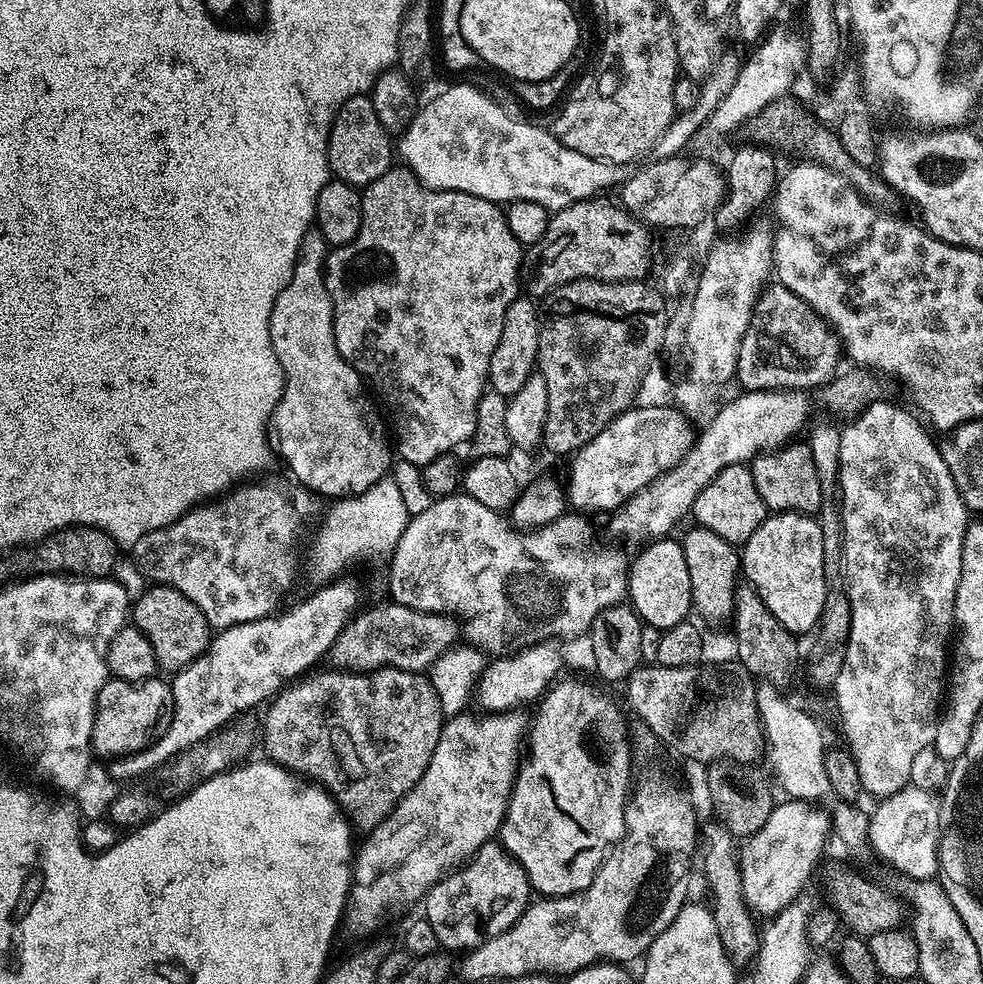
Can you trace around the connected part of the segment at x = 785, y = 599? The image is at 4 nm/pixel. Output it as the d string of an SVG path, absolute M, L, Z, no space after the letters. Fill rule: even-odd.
M799 512L770 514L742 546L742 576L787 632L811 633L820 623L826 602L819 523L811 515Z

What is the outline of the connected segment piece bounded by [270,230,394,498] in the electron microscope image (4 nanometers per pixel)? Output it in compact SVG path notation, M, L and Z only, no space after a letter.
M310 230L302 238L300 249L296 255L294 262L294 270L290 274L290 282L286 282L286 286L278 294L278 298L274 300L274 310L270 314L270 342L274 346L274 356L278 358L278 362L284 371L284 393L276 407L276 415L274 417L274 425L276 424L276 432L274 428L274 436L280 439L280 452L284 455L284 460L288 463L290 471L296 475L296 480L300 484L305 484L312 492L317 492L320 496L332 496L328 498L343 498L345 496L357 496L366 490L370 490L370 486L374 486L379 480L385 479L389 475L388 467L392 464L392 456L394 460L394 448L390 442L390 436L384 433L384 424L380 421L380 416L376 413L374 405L368 401L368 396L364 393L366 389L365 381L360 373L354 370L354 366L350 362L346 362L346 358L342 358L342 354L336 345L334 338L334 318L332 317L332 303L330 302L330 294L328 287L324 281L324 269L330 245L322 238L319 230Z

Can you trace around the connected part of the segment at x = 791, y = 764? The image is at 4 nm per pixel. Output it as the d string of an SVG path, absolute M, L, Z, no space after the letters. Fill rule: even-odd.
M764 682L756 692L756 708L764 739L766 758L776 770L776 780L784 787L784 796L793 800L824 802L833 799L830 778L826 778L824 754L826 743L816 720L808 712L803 712L796 704L791 704L786 697L780 696L777 687Z

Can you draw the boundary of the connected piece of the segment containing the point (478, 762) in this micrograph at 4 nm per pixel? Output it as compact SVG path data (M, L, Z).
M503 710L503 711L489 711L487 714L488 716L468 716L469 714L461 714L458 716L453 716L451 718L445 719L444 721L444 729L442 730L442 734L438 738L438 746L434 746L434 754L430 758L430 766L426 766L426 774L422 774L422 778L418 778L418 782L412 789L406 793L405 796L401 798L401 800L398 802L398 806L394 809L394 811L389 814L389 816L383 820L381 824L375 828L370 833L367 833L363 837L364 840L364 845L361 846L359 845L358 851L355 853L354 856L354 863L351 865L351 870L352 870L352 885L348 887L348 901L345 902L344 904L344 915L342 917L342 924L343 927L346 929L348 927L348 932L352 936L368 936L371 937L373 934L371 932L376 932L379 930L380 927L383 926L384 924L384 919L387 918L388 915L391 914L391 912L400 912L403 910L403 908L412 908L421 903L423 901L424 896L442 879L442 877L445 876L445 874L465 865L468 863L469 860L471 860L473 854L475 854L476 851L479 850L480 847L482 847L483 844L489 843L499 833L500 827L502 826L502 822L504 821L504 815L506 814L506 810L508 809L508 799L512 797L512 788L513 786L516 785L516 774L517 771L522 763L522 745L525 743L526 740L526 716L524 720L524 716L522 713L523 711L520 710Z

